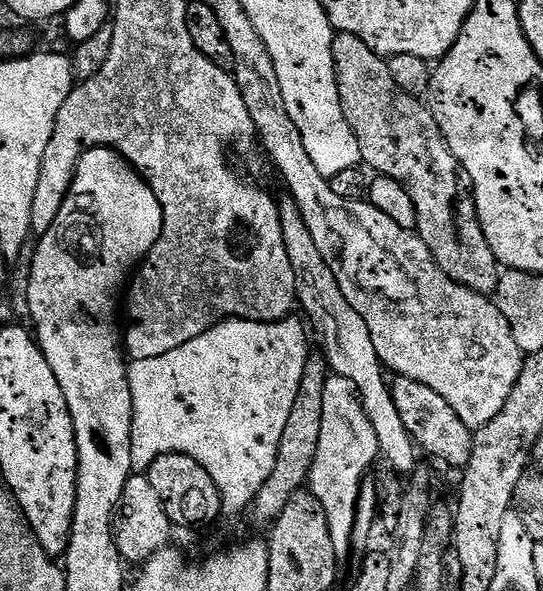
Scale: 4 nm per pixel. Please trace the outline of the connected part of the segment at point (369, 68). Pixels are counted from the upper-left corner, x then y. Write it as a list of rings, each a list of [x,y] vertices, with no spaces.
[[[337,33],[334,36],[333,62],[343,115],[359,143],[362,162],[366,166],[369,164],[374,174],[395,179],[395,183],[402,185],[407,195],[411,195],[417,216],[415,232],[423,239],[423,243],[427,243],[431,255],[452,281],[476,293],[496,294],[503,269],[497,264],[495,251],[491,251],[491,243],[487,243],[487,235],[483,235],[483,227],[477,218],[473,180],[449,149],[447,139],[443,131],[439,131],[439,123],[435,123],[435,115],[428,104],[420,97],[407,95],[407,91],[403,91],[403,87],[399,87],[399,83],[395,83],[391,76],[388,60],[371,51],[371,47],[367,47],[367,43],[355,35]]]

